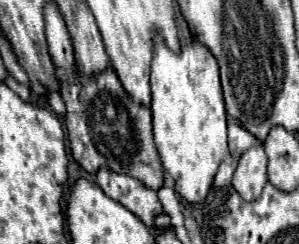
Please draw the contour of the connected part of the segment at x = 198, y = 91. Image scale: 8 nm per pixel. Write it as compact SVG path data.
M156 35L154 39L154 59L152 59L152 75L150 75L150 87L152 87L152 125L154 125L154 141L164 165L164 171L176 181L176 191L188 201L188 203L202 203L214 183L214 175L218 171L218 165L222 163L228 145L226 145L226 105L222 97L220 87L220 69L216 57L210 53L206 45L202 45L198 39L194 43L184 45L180 53L172 53L164 39Z

